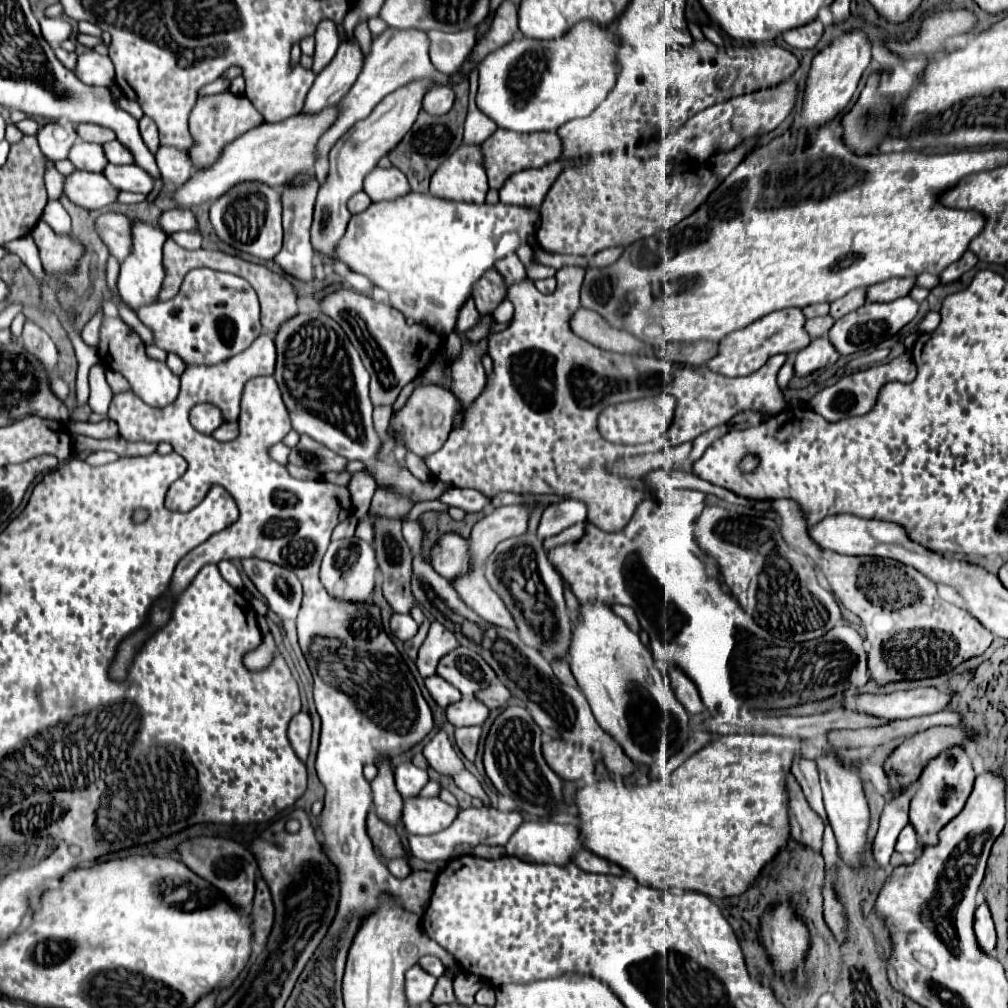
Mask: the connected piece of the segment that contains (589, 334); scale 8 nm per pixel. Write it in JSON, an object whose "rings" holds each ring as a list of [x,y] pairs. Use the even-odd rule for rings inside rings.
{"rings":[[[583,306],[571,316],[569,324],[571,324],[573,334],[577,334],[579,338],[583,338],[603,350],[621,352],[621,354],[641,354],[643,350],[647,350],[647,344],[639,342],[637,338],[633,338],[627,332],[607,326],[607,322],[597,312],[587,310]]]}

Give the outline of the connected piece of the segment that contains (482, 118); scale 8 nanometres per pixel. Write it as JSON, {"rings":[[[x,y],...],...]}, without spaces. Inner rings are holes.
{"rings":[[[477,66],[469,74],[469,106],[464,124],[463,143],[481,144],[497,129],[497,125],[488,116],[478,110],[475,104],[478,90],[478,68]]]}

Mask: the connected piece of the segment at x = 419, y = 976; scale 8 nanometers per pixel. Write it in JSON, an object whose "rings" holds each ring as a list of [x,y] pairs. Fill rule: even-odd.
{"rings":[[[415,964],[411,970],[405,974],[405,994],[411,1006],[417,1006],[421,1002],[427,1002],[433,988],[435,988],[437,978],[427,974],[419,964]]]}

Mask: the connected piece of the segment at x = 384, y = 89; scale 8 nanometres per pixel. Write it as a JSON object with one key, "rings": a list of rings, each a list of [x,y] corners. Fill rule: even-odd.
{"rings":[[[385,30],[383,34],[373,38],[373,48],[371,54],[365,56],[365,64],[363,70],[357,78],[357,82],[353,84],[353,88],[349,90],[349,94],[341,100],[341,114],[337,118],[337,122],[323,134],[323,138],[317,144],[317,152],[319,152],[319,160],[315,164],[315,176],[319,184],[325,182],[327,172],[329,172],[329,164],[327,164],[327,152],[331,150],[331,146],[359,120],[367,118],[371,114],[371,110],[391,92],[395,92],[397,88],[405,86],[407,82],[419,80],[419,78],[433,78],[435,82],[444,86],[451,86],[449,76],[435,70],[435,66],[429,60],[429,36],[423,30]]]}

